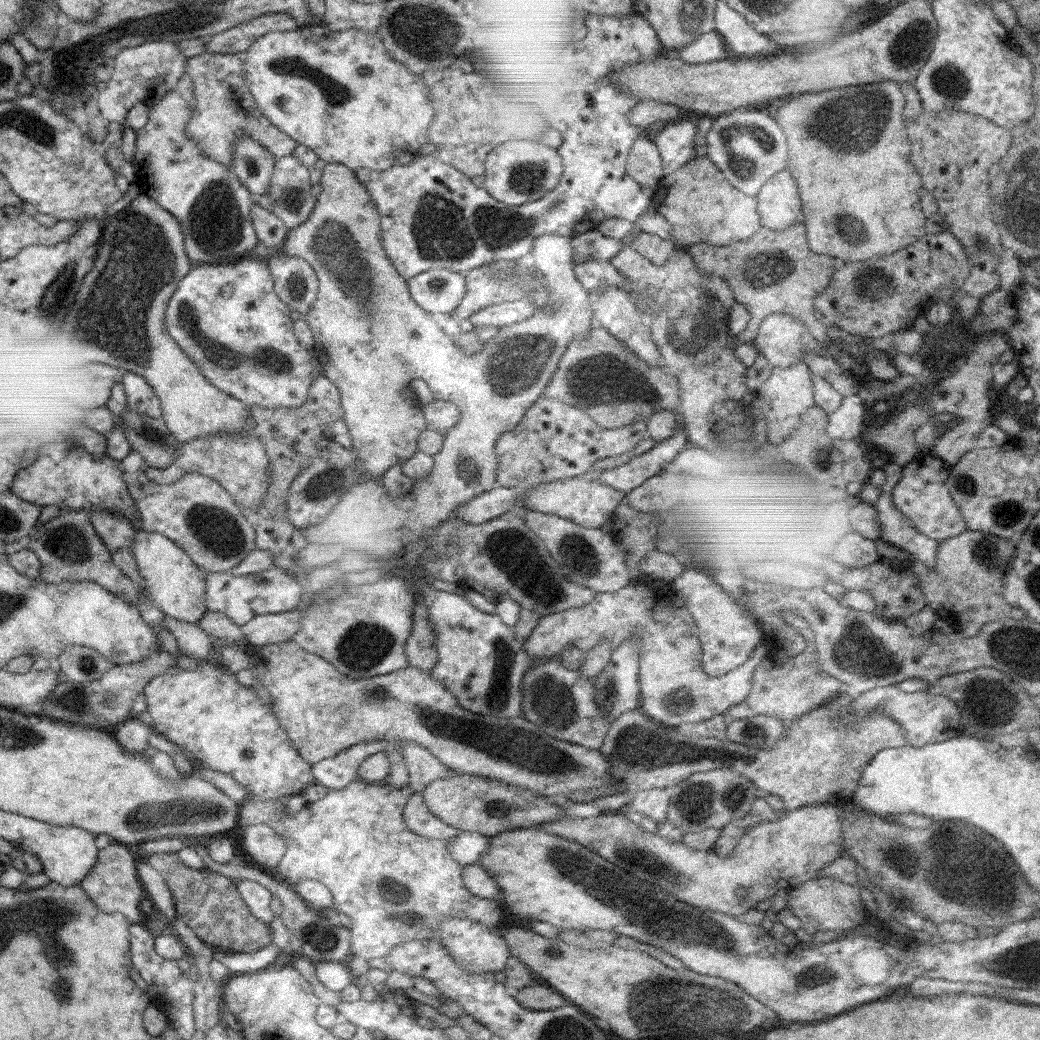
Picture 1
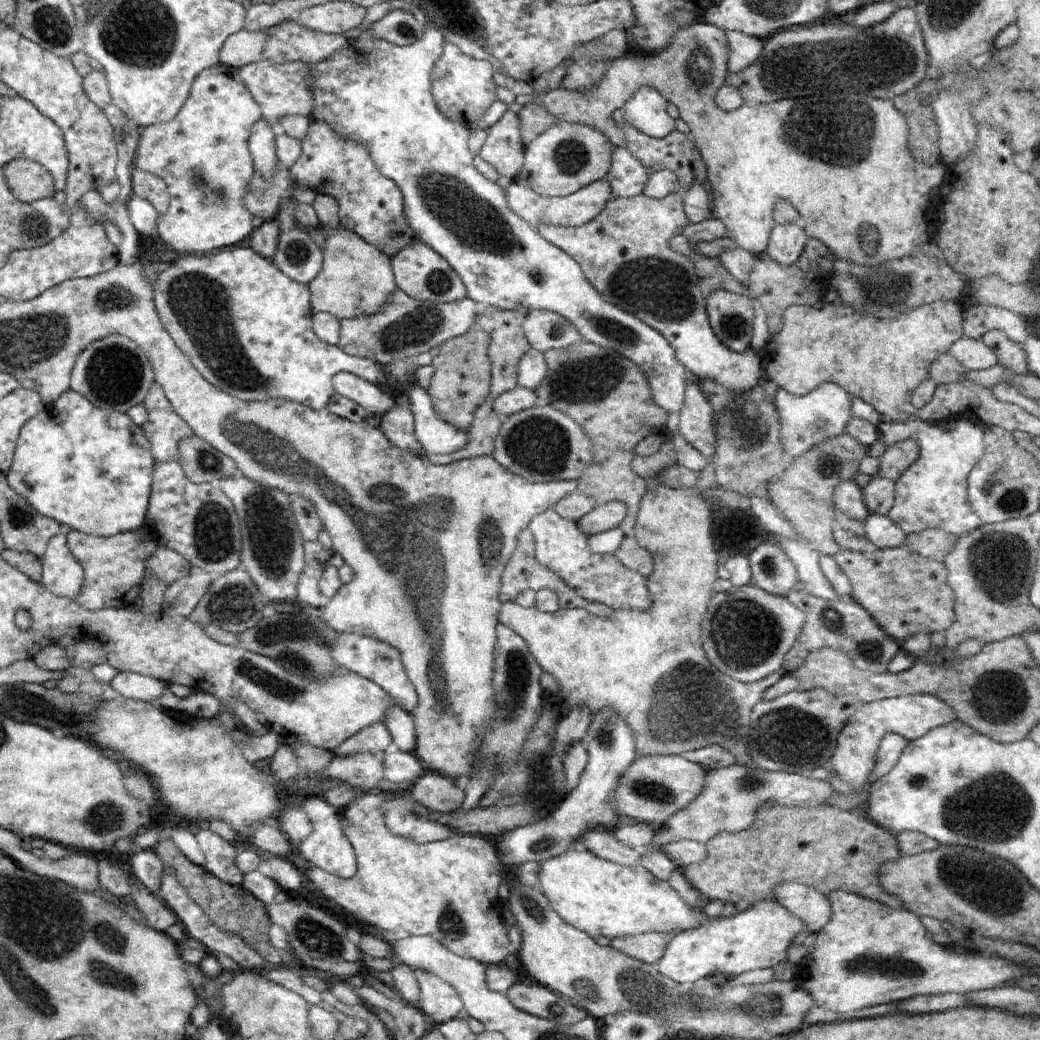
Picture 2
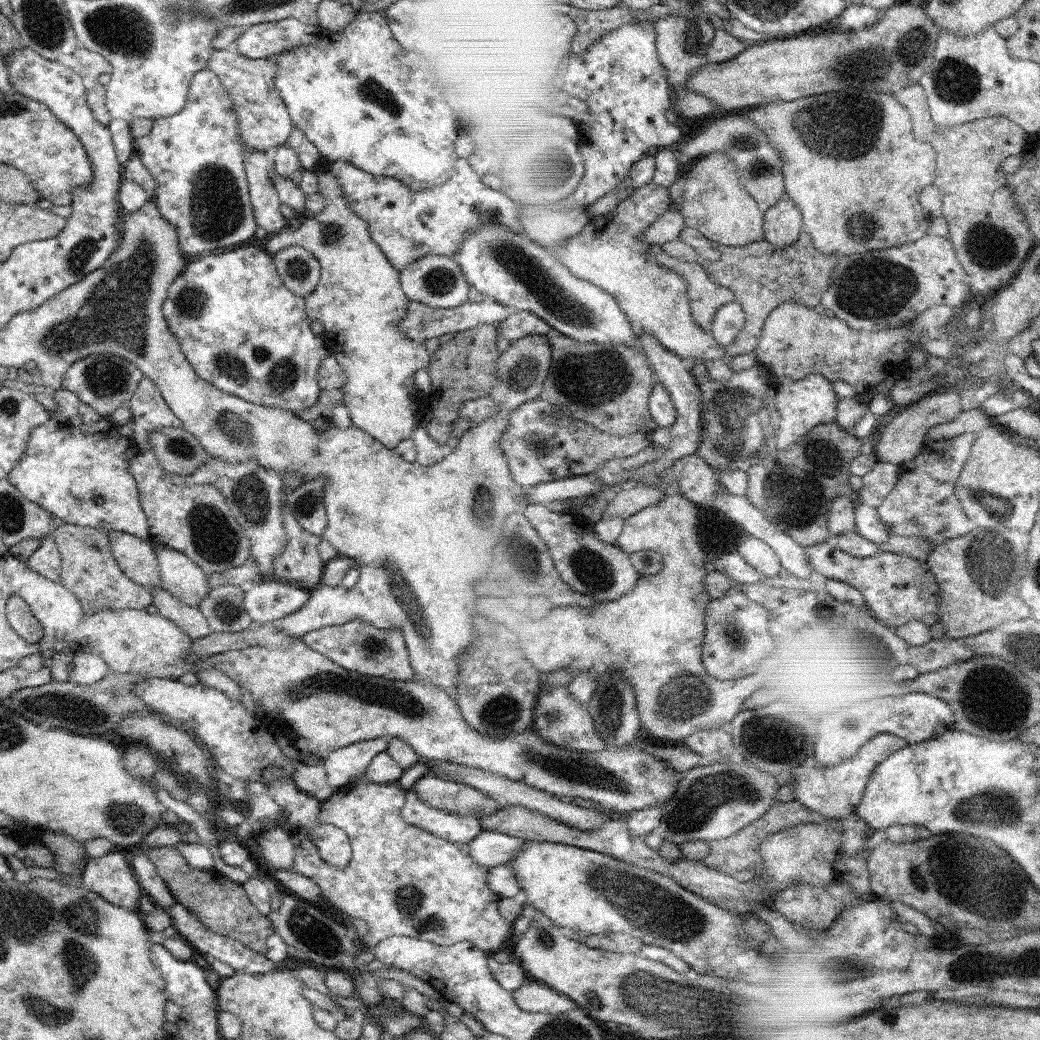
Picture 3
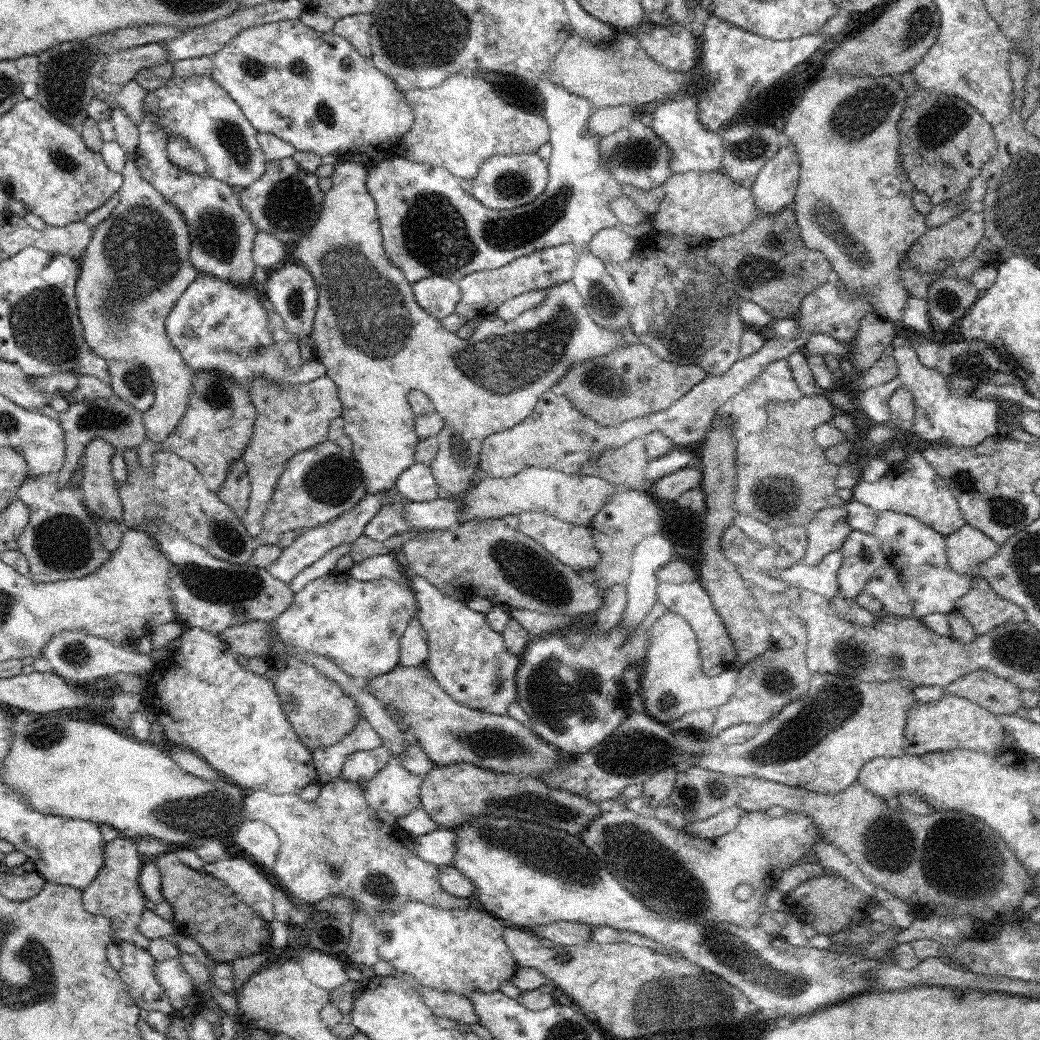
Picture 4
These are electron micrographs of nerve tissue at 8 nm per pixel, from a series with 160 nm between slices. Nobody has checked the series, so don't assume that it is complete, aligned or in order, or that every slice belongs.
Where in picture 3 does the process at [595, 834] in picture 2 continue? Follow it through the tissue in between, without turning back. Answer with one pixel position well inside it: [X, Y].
[508, 793]

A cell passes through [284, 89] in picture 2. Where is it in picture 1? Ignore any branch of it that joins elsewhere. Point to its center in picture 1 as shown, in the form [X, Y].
[225, 111]

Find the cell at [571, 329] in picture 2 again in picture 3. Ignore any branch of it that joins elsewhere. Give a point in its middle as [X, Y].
[518, 325]

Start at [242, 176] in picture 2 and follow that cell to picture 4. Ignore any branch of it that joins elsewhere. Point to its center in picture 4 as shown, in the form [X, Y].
[223, 235]

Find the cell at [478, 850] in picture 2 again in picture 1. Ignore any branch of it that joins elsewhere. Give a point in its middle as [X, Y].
[397, 887]

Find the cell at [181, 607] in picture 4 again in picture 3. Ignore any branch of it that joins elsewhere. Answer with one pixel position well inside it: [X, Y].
[266, 602]

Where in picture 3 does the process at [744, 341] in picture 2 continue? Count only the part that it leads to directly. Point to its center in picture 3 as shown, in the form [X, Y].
[729, 321]

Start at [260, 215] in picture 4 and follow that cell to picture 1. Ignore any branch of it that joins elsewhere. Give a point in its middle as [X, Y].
[291, 187]

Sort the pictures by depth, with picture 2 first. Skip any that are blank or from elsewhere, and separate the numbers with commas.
2, 3, 1, 4

